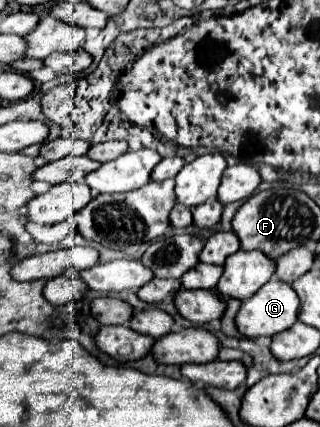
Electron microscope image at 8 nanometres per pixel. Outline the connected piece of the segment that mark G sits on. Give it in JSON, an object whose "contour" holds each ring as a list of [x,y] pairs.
{"contour":[[[270,280],[252,298],[242,302],[242,308],[236,314],[236,326],[248,338],[274,336],[274,334],[290,328],[298,320],[298,308],[300,308],[300,300],[294,292],[292,284],[286,284],[282,280]]]}

